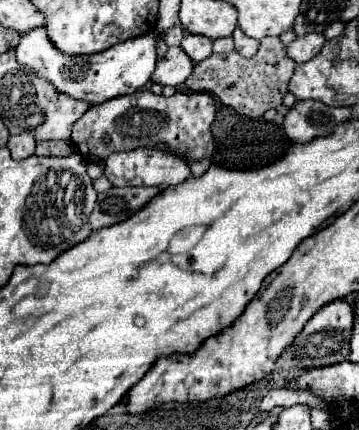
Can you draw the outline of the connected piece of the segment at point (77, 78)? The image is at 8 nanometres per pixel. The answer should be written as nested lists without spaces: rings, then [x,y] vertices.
[[[38,28],[36,32],[28,32],[28,36],[22,34],[22,40],[16,48],[16,56],[22,66],[30,68],[36,76],[54,84],[58,92],[68,94],[76,100],[84,100],[92,106],[92,104],[102,104],[106,100],[112,100],[116,96],[134,94],[150,80],[156,66],[158,36],[160,36],[158,32],[152,32],[146,36],[120,42],[98,54],[70,56],[52,44],[44,28]]]

